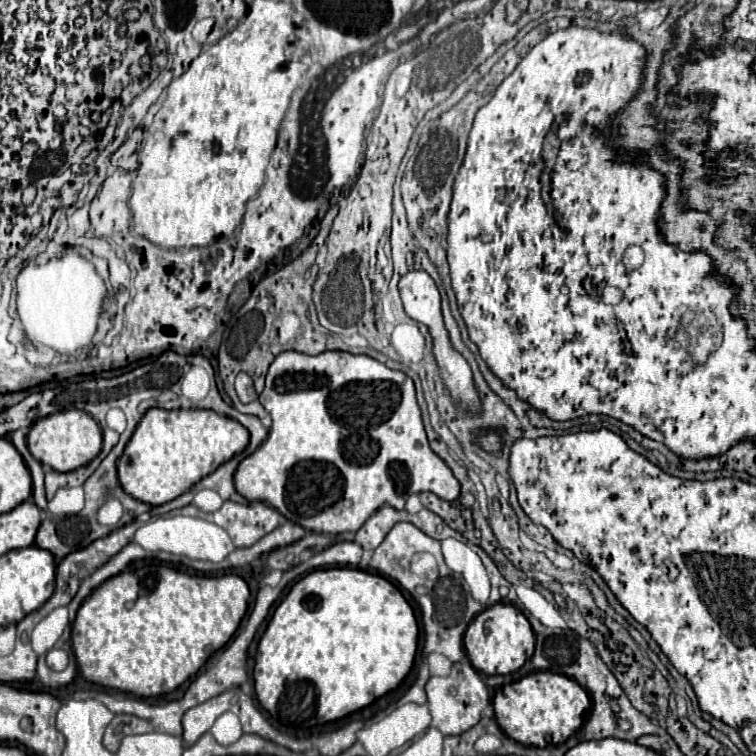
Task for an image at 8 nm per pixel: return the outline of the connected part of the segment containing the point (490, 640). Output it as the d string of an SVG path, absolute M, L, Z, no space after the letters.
M494 603L474 617L464 635L464 649L470 663L484 675L506 675L524 665L534 653L534 631L530 621L512 603Z

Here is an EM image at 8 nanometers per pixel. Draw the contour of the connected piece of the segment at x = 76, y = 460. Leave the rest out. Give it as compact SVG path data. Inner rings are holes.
M80 409L58 411L48 417L38 419L32 425L32 429L28 433L28 449L44 465L50 465L56 471L66 473L70 469L78 469L78 467L90 463L100 453L102 429L86 411L80 411Z

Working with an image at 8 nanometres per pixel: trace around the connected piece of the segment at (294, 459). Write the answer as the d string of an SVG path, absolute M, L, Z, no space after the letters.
M284 351L280 353L266 375L266 387L260 393L260 403L264 405L264 409L270 413L272 417L272 427L268 431L268 437L264 439L264 443L248 457L244 457L234 473L234 485L236 491L246 497L248 501L264 501L268 505L272 505L274 509L278 509L288 521L302 525L308 531L316 531L316 533L346 533L346 531L358 531L364 521L376 513L382 505L390 505L394 509L404 509L404 501L412 495L412 493L422 493L422 491L430 491L434 495L438 495L444 501L454 501L458 499L460 493L460 483L454 477L452 469L430 449L426 433L424 433L424 425L422 425L422 417L420 417L420 407L416 403L416 391L414 391L414 383L408 375L404 375L402 371L394 371L388 369L386 365L382 365L380 361L368 357L368 355L352 355L346 351L326 351L320 355L306 355L306 353L298 353L298 351Z

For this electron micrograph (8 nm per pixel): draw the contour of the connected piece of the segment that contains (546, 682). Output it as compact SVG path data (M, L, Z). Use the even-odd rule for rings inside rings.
M536 671L514 683L498 687L494 691L492 707L498 725L508 737L522 745L546 747L550 743L558 745L566 741L584 723L582 717L590 711L590 699L574 679L558 673Z

